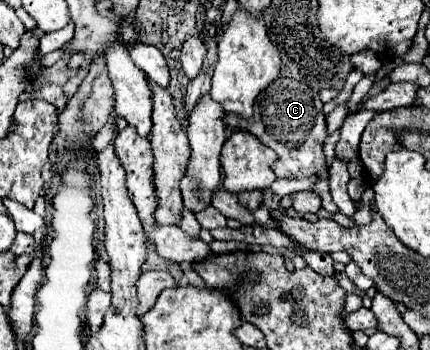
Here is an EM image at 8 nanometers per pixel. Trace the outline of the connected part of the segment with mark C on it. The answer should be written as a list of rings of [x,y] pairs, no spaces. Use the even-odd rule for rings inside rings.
[[[279,78],[279,80],[281,82],[275,82],[275,86],[265,88],[255,98],[251,118],[241,118],[237,114],[225,114],[223,122],[231,130],[245,130],[261,138],[265,146],[277,152],[279,160],[273,164],[273,172],[277,178],[317,176],[314,192],[321,197],[322,207],[331,213],[337,213],[337,206],[330,195],[325,154],[321,150],[323,140],[327,138],[325,114],[321,112],[323,102],[319,100],[319,94],[315,90],[309,90],[309,86],[305,86],[305,82],[297,82],[293,78]]]

